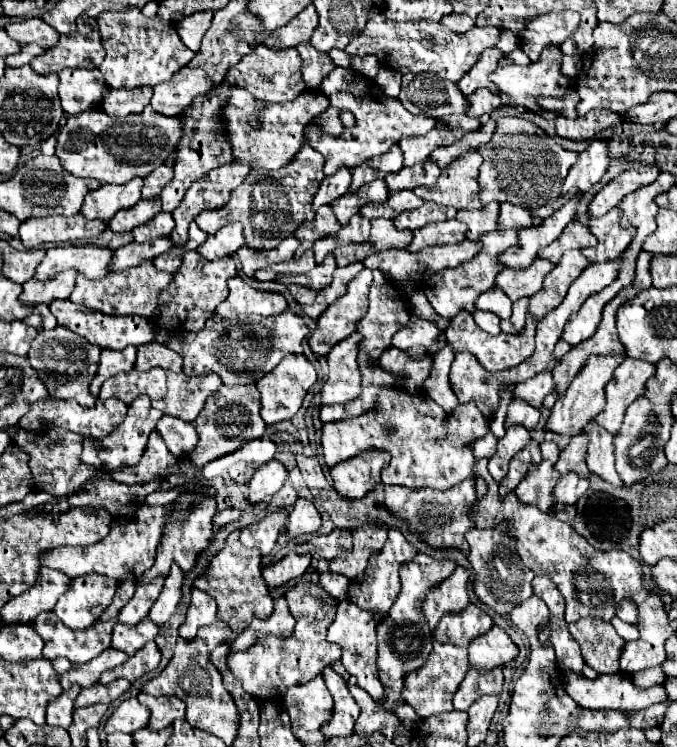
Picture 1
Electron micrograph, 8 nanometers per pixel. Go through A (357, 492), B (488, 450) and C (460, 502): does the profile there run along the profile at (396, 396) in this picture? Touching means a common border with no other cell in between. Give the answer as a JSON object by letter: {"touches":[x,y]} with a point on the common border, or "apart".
{"A":{"touches":[365,450]},"B":{"touches":[474,443]},"C":{"touches":[427,486]}}

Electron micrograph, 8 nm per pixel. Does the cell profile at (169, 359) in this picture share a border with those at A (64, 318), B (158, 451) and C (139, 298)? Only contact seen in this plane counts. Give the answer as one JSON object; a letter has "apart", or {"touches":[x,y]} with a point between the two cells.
{"A":{"touches":[146,343]},"B":"apart","C":"apart"}

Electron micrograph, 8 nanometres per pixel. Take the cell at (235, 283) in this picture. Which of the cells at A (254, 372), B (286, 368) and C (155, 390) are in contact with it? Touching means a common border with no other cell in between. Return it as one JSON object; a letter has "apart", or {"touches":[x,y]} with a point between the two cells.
{"A":{"touches":[250,315]},"B":"apart","C":"apart"}

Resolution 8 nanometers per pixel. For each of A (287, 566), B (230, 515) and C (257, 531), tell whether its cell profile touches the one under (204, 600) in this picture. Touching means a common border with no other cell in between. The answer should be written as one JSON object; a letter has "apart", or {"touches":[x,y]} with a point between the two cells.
{"A":"apart","B":"apart","C":"apart"}

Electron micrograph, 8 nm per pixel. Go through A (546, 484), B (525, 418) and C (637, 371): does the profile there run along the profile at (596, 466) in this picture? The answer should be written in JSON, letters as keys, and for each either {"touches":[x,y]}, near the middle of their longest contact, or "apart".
{"A":"apart","B":"apart","C":{"touches":[603,427]}}

